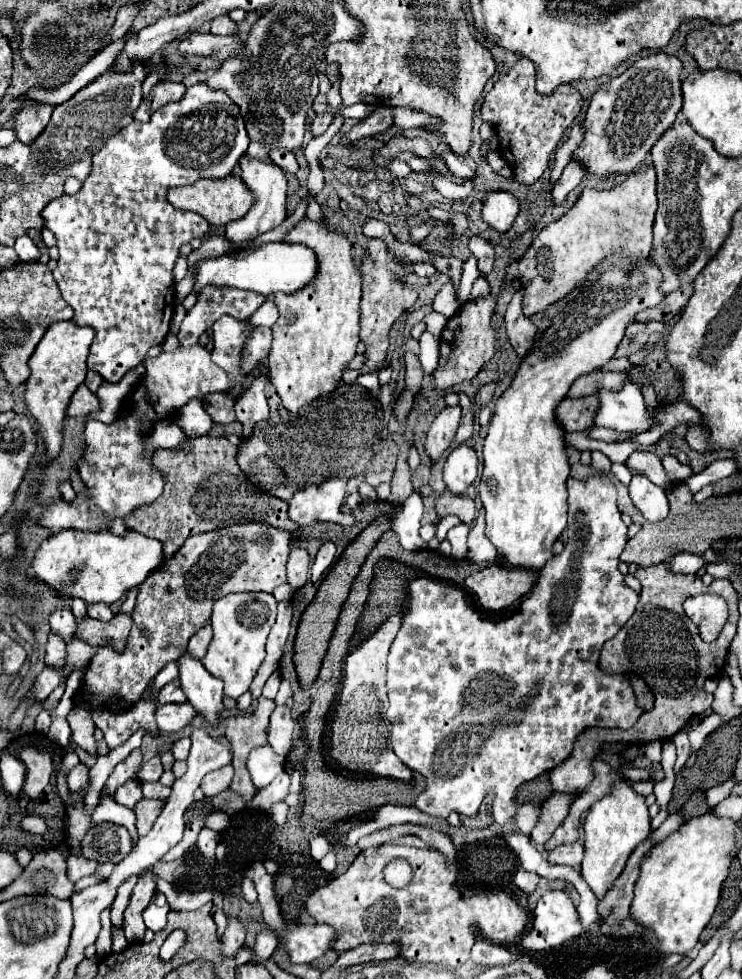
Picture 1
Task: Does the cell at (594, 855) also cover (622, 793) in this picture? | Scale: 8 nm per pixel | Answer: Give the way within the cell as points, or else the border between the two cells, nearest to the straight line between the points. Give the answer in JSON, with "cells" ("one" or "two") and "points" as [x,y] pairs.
{"cells":"one","points":[[605,822]]}

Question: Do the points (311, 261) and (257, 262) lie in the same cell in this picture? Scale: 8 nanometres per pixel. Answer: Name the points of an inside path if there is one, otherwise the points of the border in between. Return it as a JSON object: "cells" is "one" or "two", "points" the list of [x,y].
{"cells":"one","points":[[284,264]]}

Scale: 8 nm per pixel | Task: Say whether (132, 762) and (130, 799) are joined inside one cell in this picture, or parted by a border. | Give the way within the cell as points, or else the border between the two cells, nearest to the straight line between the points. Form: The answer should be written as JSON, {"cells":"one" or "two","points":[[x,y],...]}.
{"cells":"two","points":[[112,796],[113,792],[115,792],[115,790],[121,784],[124,784],[128,781],[138,782]]}

